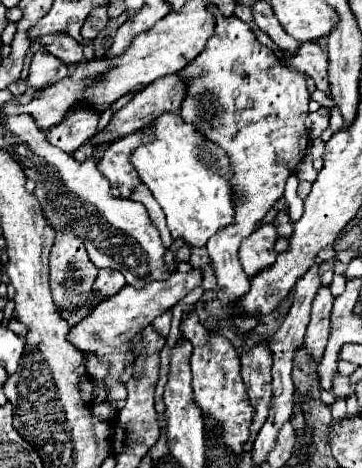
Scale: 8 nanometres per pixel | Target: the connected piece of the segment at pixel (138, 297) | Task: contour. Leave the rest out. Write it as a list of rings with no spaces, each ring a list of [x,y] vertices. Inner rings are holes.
[[[190,270],[188,274],[182,272],[174,272],[168,280],[164,282],[152,282],[142,290],[136,290],[132,286],[124,286],[116,296],[102,300],[88,318],[84,318],[82,322],[78,322],[76,326],[70,328],[68,332],[68,342],[74,344],[78,350],[82,352],[90,352],[94,356],[98,356],[104,364],[108,364],[108,374],[106,374],[106,384],[112,388],[109,390],[108,402],[113,403],[126,398],[127,390],[122,384],[118,384],[118,378],[124,370],[126,364],[126,356],[130,352],[130,344],[136,338],[136,334],[140,334],[146,326],[152,324],[152,320],[160,314],[164,314],[166,310],[170,310],[176,302],[180,302],[190,290],[194,290],[196,286],[200,286],[202,276],[198,270]]]

